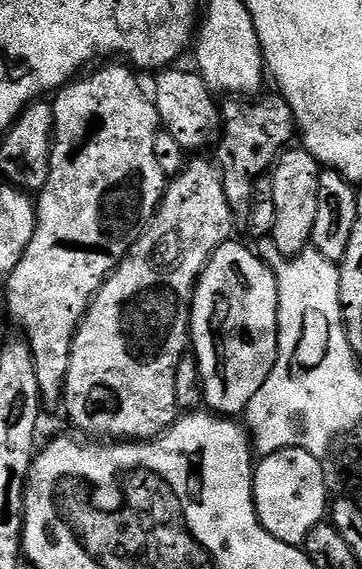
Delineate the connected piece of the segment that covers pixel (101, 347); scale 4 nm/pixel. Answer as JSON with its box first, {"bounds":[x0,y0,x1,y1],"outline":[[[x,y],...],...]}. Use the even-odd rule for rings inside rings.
{"bounds":[64,161,236,443],"outline":[[[194,161],[190,165],[190,170],[179,172],[177,176],[169,182],[166,194],[162,197],[162,203],[158,206],[154,220],[150,222],[148,228],[142,236],[134,242],[129,255],[124,258],[114,269],[114,274],[110,280],[105,281],[100,287],[100,291],[94,297],[91,309],[86,312],[85,318],[78,327],[78,332],[74,335],[74,347],[70,356],[70,367],[66,376],[66,387],[64,390],[67,398],[74,397],[70,402],[65,402],[66,409],[70,412],[70,421],[78,429],[83,429],[90,439],[110,439],[116,438],[119,442],[127,443],[134,441],[153,441],[155,437],[161,437],[167,429],[174,426],[174,422],[180,416],[180,410],[176,403],[176,367],[180,367],[180,359],[187,356],[190,340],[190,308],[194,302],[194,288],[198,286],[198,279],[202,272],[206,270],[206,264],[210,262],[210,256],[222,246],[225,241],[231,240],[230,233],[236,226],[234,213],[228,207],[228,199],[224,195],[224,183],[217,164],[209,165],[206,161]]]}

